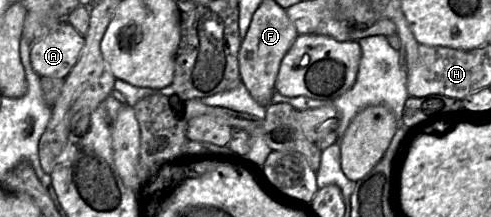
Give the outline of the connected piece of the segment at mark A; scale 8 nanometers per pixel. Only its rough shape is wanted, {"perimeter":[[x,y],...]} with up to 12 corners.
{"perimeter":[[66,20],[31,46],[40,77],[63,78],[84,35]]}

